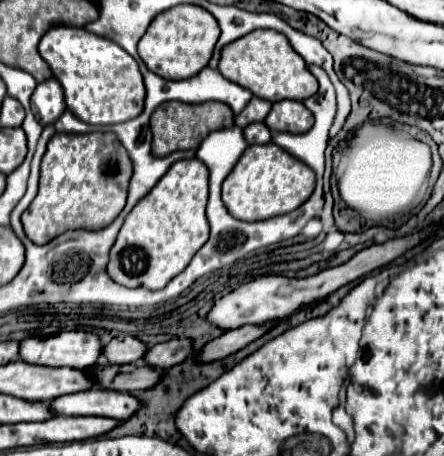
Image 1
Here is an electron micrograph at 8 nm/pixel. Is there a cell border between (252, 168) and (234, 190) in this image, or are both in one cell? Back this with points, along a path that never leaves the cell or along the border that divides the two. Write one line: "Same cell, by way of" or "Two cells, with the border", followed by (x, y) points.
Same cell, by way of (244, 181), (237, 190)

